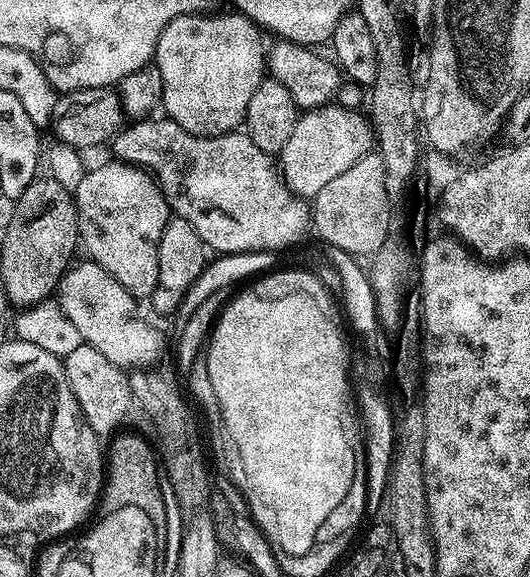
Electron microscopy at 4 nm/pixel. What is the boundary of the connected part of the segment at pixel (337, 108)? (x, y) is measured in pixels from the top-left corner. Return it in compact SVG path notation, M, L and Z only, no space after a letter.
M331 102L323 104L320 108L311 108L303 111L299 115L296 126L292 126L292 135L288 138L288 146L284 146L284 150L280 153L280 171L286 184L289 185L293 192L303 198L313 198L316 194L320 194L320 190L324 186L328 186L328 182L332 182L332 178L337 178L339 174L344 174L344 170L348 170L348 166L353 166L355 162L360 162L360 158L364 158L375 147L374 129L371 128L369 119L365 115L362 116L358 112L353 112L350 108L345 108L339 102Z

